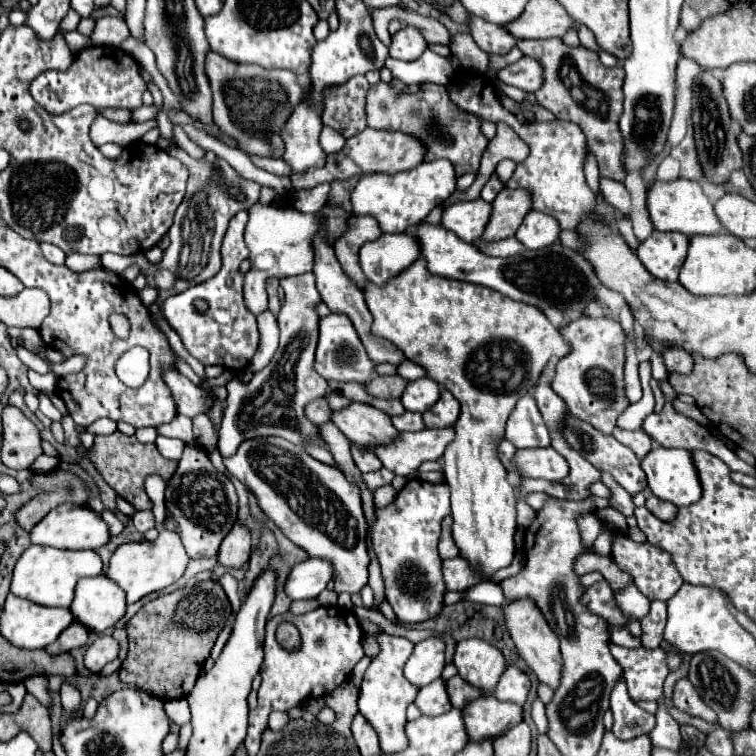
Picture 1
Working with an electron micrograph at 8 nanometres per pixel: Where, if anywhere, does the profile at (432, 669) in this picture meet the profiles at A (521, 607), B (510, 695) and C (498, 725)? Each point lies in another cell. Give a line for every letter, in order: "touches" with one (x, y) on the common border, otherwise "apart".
A: apart
B: apart
C: apart

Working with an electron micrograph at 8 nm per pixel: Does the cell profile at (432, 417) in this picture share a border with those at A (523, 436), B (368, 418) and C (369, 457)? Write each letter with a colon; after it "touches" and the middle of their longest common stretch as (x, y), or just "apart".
A: apart
B: apart
C: apart

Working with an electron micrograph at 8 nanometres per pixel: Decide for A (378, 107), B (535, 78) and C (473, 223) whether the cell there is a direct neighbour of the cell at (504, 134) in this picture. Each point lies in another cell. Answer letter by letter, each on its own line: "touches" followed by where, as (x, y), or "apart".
A: touches (481, 156)
B: apart
C: touches (461, 199)

